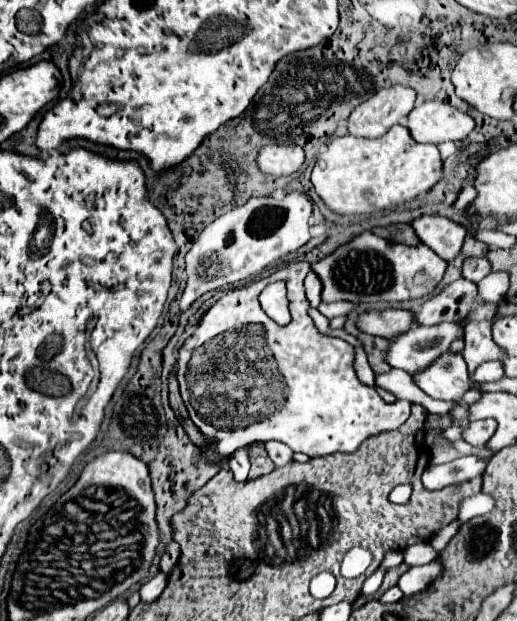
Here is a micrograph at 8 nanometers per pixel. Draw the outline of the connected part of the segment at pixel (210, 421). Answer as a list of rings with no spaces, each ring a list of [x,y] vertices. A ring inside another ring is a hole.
[[[297,261],[245,287],[231,289],[203,315],[195,333],[181,345],[177,359],[179,391],[189,411],[189,419],[209,439],[209,447],[201,451],[207,463],[221,465],[221,469],[227,469],[229,455],[237,447],[247,447],[255,441],[281,441],[293,451],[305,453],[309,457],[323,457],[337,451],[351,453],[367,437],[377,435],[381,431],[397,429],[409,419],[411,403],[387,405],[375,389],[359,383],[351,367],[353,347],[347,341],[317,331],[313,319],[307,315],[309,301],[303,291],[303,279],[307,271],[311,271],[311,265],[305,261]],[[271,281],[285,281],[287,285],[289,311],[293,315],[287,327],[281,327],[271,321],[259,305],[257,297]],[[251,325],[259,325],[263,329],[267,345],[257,345],[257,335],[251,337]]]

